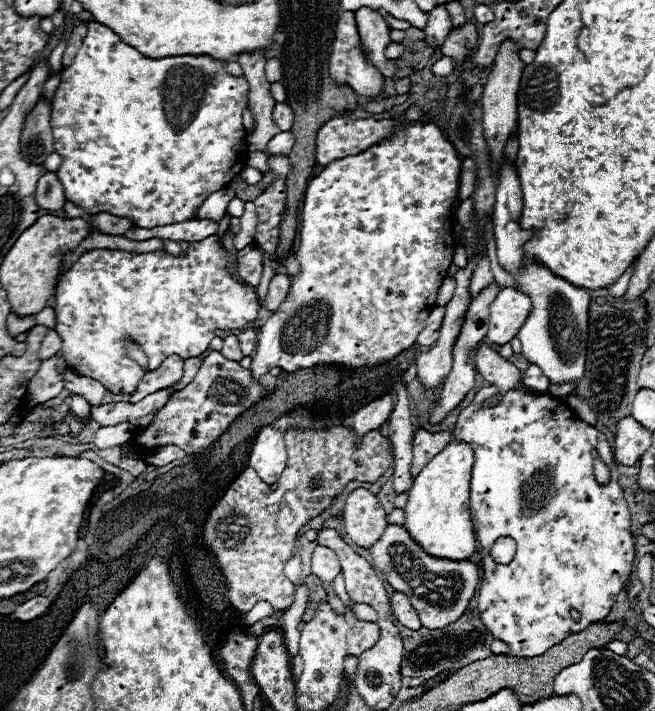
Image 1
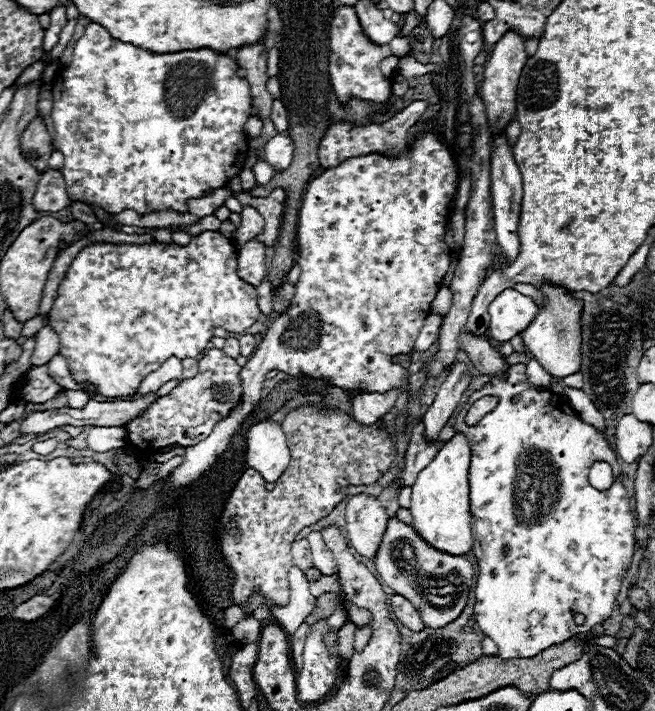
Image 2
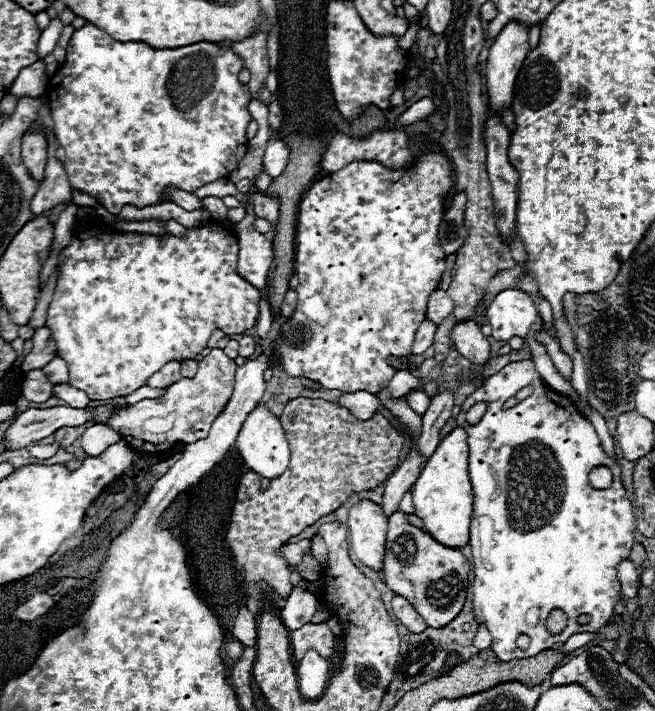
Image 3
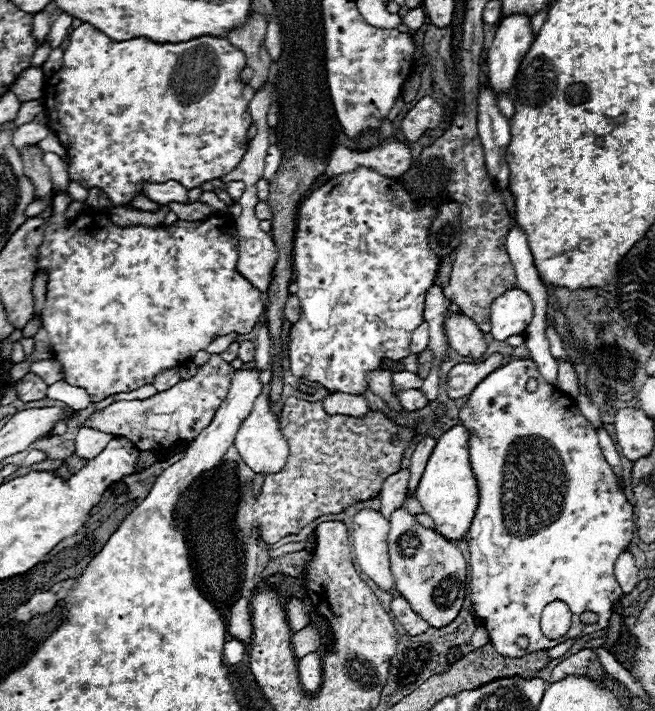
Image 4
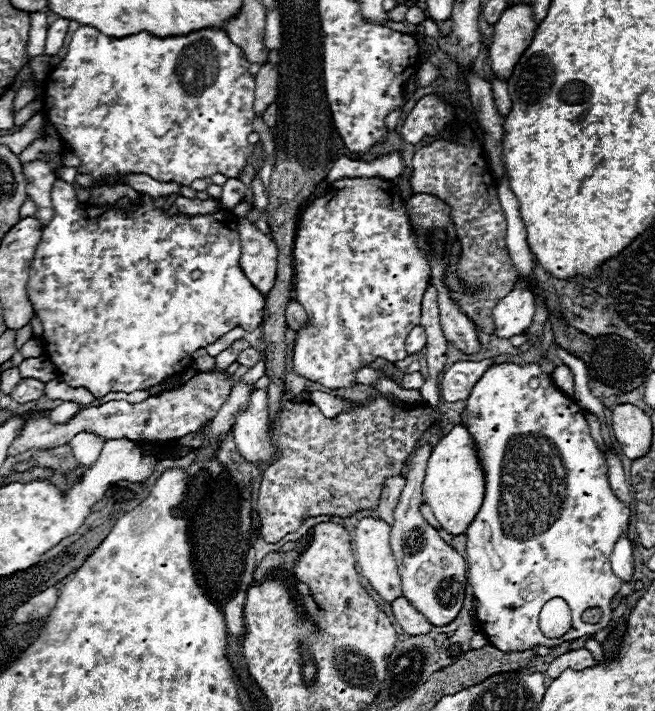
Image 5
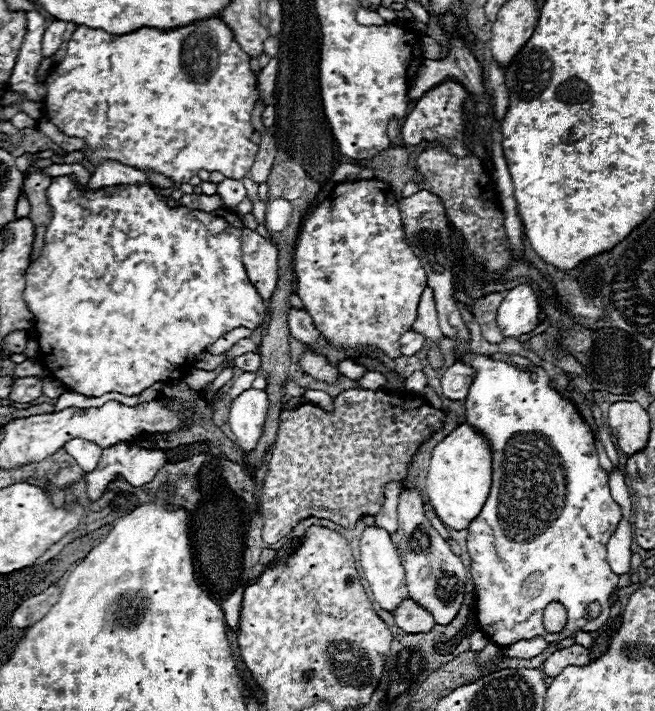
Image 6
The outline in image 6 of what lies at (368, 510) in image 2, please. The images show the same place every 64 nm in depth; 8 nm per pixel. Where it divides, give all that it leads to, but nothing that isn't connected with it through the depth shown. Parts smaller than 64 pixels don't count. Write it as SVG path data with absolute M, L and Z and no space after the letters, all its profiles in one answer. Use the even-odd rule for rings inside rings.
M376 524L374 526L366 526L362 530L362 536L360 536L360 560L358 560L360 568L362 568L362 576L368 580L370 584L370 590L376 598L376 602L388 610L388 612L394 612L394 608L404 600L408 598L408 590L406 590L406 580L404 580L404 568L402 568L402 562L400 562L400 556L390 540L390 534L384 530L384 528L378 528Z

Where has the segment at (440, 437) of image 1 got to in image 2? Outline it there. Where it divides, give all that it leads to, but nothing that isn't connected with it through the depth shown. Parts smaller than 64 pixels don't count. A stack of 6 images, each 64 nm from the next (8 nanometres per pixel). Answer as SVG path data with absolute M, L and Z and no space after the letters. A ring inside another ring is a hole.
M412 422L412 434L410 434L410 444L406 450L406 468L402 474L402 486L412 486L414 480L418 478L420 470L428 466L428 462L436 456L440 446L444 444L442 440L428 442L424 436L424 424L422 422Z

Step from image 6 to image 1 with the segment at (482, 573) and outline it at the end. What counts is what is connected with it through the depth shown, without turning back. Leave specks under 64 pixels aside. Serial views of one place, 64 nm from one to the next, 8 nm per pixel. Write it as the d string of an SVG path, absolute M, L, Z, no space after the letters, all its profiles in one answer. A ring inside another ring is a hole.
M494 384L482 388L472 404L460 412L454 428L454 438L470 444L476 458L470 480L470 506L478 554L482 558L478 612L496 640L510 644L508 654L532 654L534 658L560 644L568 634L578 634L588 624L600 622L610 614L618 592L634 570L634 536L630 528L630 510L618 484L618 466L606 436L594 426L576 420L568 404L550 394L536 396L510 390L496 406L484 408L484 400L496 394L498 388ZM592 450L598 450L598 458L610 468L606 486L600 486L594 478ZM500 536L516 540L516 556L506 566L496 564L490 556L492 544ZM570 608L580 610L580 622L572 620L568 614Z

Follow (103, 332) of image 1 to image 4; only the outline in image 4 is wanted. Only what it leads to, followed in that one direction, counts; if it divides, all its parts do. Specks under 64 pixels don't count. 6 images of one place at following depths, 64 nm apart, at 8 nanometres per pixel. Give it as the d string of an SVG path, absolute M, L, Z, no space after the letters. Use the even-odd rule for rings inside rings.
M60 192L54 196L54 216L48 220L48 228L44 234L44 244L38 248L38 270L48 268L50 280L46 288L46 302L42 310L42 328L48 332L48 338L52 342L54 358L64 366L64 380L70 386L84 388L90 394L92 402L100 402L108 396L120 394L120 392L132 392L140 386L152 384L152 378L166 368L180 366L184 360L194 358L198 350L206 350L212 336L220 334L248 334L258 322L264 312L264 298L260 290L256 290L242 274L236 270L238 262L238 238L236 238L236 226L234 220L228 214L212 214L202 222L176 222L174 226L164 228L144 228L144 226L130 226L130 228L116 228L106 214L82 214L74 218L72 224L64 224L64 210L72 202L72 198L66 192Z

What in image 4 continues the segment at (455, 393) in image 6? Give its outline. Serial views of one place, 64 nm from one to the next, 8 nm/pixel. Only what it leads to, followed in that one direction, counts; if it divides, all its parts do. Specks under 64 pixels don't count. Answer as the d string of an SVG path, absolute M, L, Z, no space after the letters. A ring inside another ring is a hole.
M496 352L480 364L458 364L448 374L448 398L468 396L494 368L500 366L502 354Z

